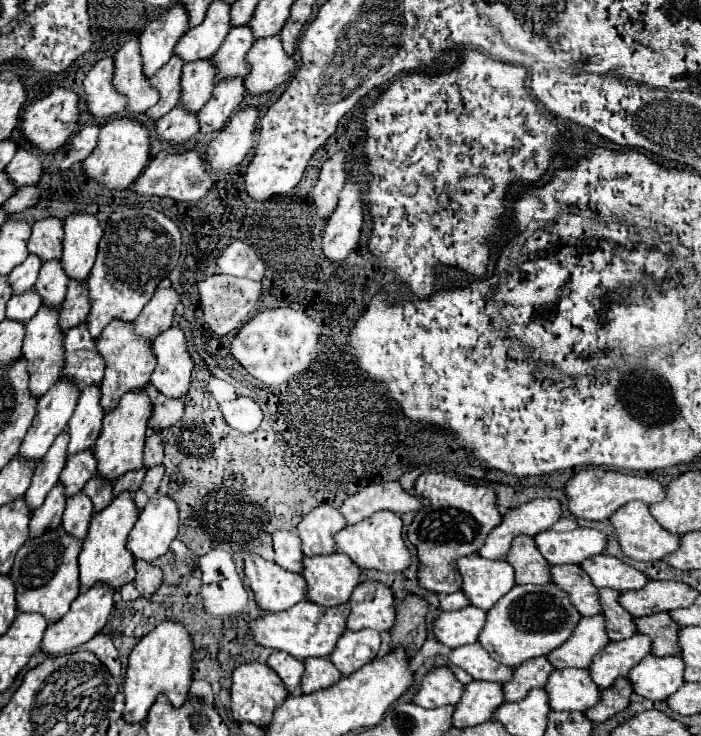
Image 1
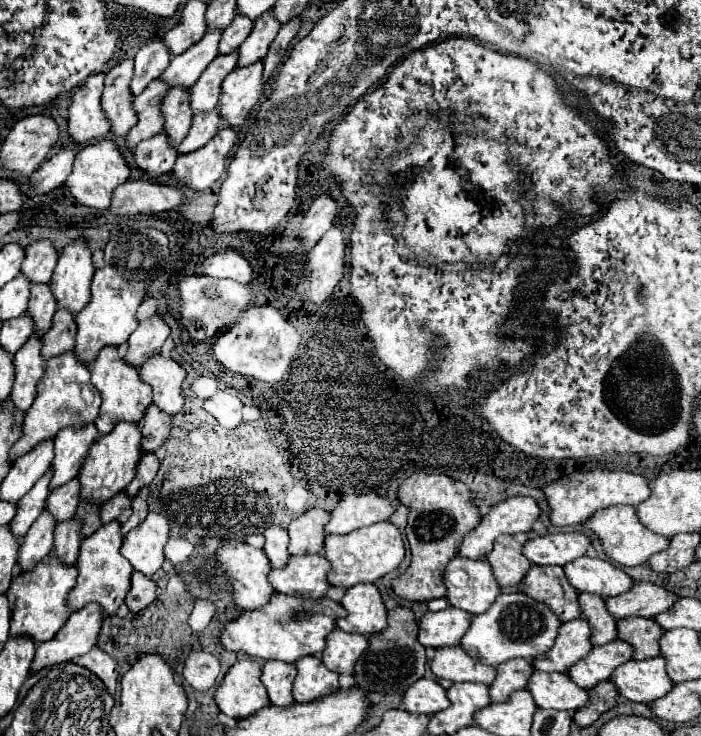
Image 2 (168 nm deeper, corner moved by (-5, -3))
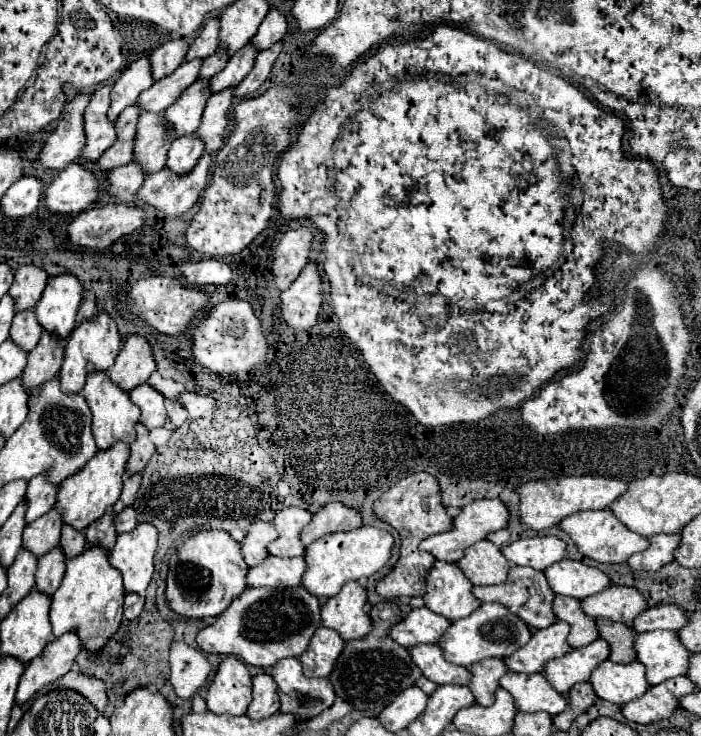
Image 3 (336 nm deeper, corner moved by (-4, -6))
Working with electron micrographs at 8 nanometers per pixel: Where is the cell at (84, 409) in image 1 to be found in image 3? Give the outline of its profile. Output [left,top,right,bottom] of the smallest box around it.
[27,473,59,523]

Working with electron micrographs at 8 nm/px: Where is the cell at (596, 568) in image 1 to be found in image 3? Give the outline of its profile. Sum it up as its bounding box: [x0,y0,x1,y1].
[545,559,611,599]

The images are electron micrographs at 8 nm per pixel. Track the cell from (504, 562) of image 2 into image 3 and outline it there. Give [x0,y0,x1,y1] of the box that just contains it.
[457,541,511,585]

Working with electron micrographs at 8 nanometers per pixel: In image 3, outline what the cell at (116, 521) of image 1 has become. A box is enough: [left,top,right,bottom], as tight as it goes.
[51,545,123,651]

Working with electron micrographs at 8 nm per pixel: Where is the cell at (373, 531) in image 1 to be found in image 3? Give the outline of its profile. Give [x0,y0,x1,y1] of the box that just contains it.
[303,525,393,597]

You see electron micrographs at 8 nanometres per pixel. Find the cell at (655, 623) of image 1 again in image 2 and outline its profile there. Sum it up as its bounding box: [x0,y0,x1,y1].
[616,618,662,660]

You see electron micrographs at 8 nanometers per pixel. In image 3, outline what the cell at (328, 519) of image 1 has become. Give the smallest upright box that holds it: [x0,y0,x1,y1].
[269,507,313,557]

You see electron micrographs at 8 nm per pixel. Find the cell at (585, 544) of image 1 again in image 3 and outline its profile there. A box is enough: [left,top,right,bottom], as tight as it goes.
[503,537,567,571]

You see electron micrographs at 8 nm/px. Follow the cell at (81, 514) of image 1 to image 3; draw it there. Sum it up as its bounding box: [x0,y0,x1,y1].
[35,545,65,595]

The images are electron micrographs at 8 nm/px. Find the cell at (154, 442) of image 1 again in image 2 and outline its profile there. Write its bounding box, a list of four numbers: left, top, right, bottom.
[126,454,160,498]

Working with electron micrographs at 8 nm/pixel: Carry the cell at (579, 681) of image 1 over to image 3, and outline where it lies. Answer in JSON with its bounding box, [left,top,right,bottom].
[501,673,569,715]

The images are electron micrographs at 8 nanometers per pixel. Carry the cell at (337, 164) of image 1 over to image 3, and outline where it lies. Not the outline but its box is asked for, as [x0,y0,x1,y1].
[273,223,315,291]

